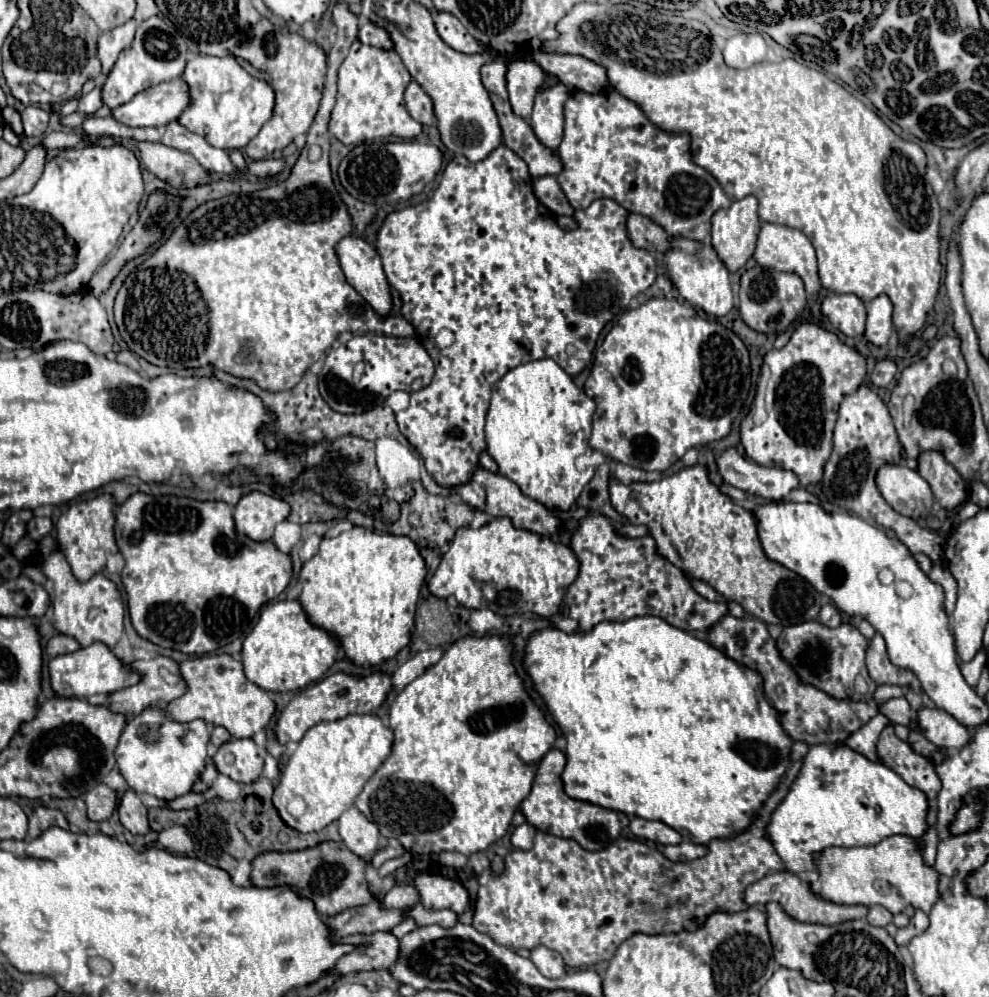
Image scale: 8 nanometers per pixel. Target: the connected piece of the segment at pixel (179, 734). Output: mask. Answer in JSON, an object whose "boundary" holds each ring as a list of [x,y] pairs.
{"boundary":[[[149,706],[139,716],[127,722],[119,738],[115,758],[121,776],[127,780],[129,788],[133,788],[135,792],[147,792],[169,802],[191,792],[191,786],[205,768],[207,744],[209,730],[203,720],[181,724],[171,720],[165,708]]]}

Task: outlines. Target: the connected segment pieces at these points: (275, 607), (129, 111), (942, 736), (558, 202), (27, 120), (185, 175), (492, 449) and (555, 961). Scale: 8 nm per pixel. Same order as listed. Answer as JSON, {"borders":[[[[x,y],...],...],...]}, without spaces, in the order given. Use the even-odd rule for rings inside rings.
{"borders":[[[[299,600],[269,602],[259,614],[259,622],[243,642],[245,676],[269,692],[301,690],[319,680],[335,662],[339,640],[309,622]]],[[[177,78],[139,92],[131,102],[115,108],[113,116],[127,126],[165,126],[175,122],[189,106],[189,86],[183,78]]],[[[921,708],[917,712],[917,728],[935,746],[951,750],[959,750],[971,740],[967,728],[939,708]]],[[[553,176],[535,178],[533,180],[533,190],[535,190],[535,196],[539,198],[539,202],[543,202],[543,206],[547,206],[553,214],[573,216],[573,208],[567,202],[561,186],[557,184],[557,180]]],[[[27,106],[23,112],[21,112],[21,118],[23,118],[23,130],[25,130],[25,136],[33,136],[33,138],[41,138],[45,128],[47,128],[47,122],[49,122],[49,114],[41,108],[35,108],[35,106]]],[[[137,142],[141,160],[149,172],[153,172],[157,178],[169,182],[171,186],[197,186],[211,182],[207,170],[191,158],[191,154],[185,154],[181,150],[169,148],[159,142]]],[[[555,360],[521,364],[493,386],[485,424],[487,452],[497,462],[499,472],[513,480],[525,496],[547,508],[569,510],[595,474],[595,468],[575,468],[577,456],[593,452],[589,448],[593,412],[595,402],[575,386]]],[[[537,946],[535,950],[531,950],[531,962],[547,978],[561,978],[565,974],[563,958],[555,950],[549,950],[545,946]]]]}

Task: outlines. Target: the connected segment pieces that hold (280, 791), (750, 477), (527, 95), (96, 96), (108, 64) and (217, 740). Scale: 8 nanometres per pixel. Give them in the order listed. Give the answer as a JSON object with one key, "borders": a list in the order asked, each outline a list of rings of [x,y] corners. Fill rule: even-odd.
{"borders":[[[[349,714],[333,722],[321,722],[307,730],[281,774],[273,804],[285,824],[299,832],[315,832],[337,820],[353,806],[365,782],[389,756],[393,730],[375,714]]],[[[735,448],[725,450],[717,460],[717,466],[727,484],[769,500],[781,500],[791,490],[799,488],[799,478],[795,472],[755,464],[737,454]]],[[[515,60],[507,64],[505,82],[509,92],[509,102],[513,106],[513,112],[521,118],[529,118],[533,108],[533,98],[539,90],[539,86],[545,80],[545,72],[539,64],[531,60]]],[[[101,86],[93,88],[89,94],[81,96],[81,102],[79,102],[79,110],[85,112],[85,114],[93,114],[95,110],[99,110],[103,106],[103,100],[101,100]]],[[[129,20],[125,22],[123,26],[117,26],[115,30],[109,30],[109,32],[103,32],[99,36],[99,60],[101,60],[101,66],[103,66],[103,74],[109,74],[109,70],[113,68],[117,56],[121,54],[121,50],[125,50],[131,42],[133,42],[133,34],[135,34],[135,26],[137,22],[135,20]]],[[[213,726],[211,728],[211,742],[215,744],[215,746],[221,746],[221,744],[225,744],[225,742],[229,742],[231,740],[231,734],[223,728],[223,726]]]]}

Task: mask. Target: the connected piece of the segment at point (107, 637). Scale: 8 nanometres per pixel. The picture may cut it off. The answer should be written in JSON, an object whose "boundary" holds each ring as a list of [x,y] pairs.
{"boundary":[[[51,552],[41,558],[39,568],[43,574],[53,582],[55,590],[55,622],[53,626],[67,636],[73,636],[81,646],[89,646],[93,642],[103,642],[109,648],[115,648],[123,634],[123,616],[125,606],[121,592],[117,590],[115,582],[111,582],[101,572],[91,576],[87,582],[77,580],[67,566],[67,560],[59,552]]]}

